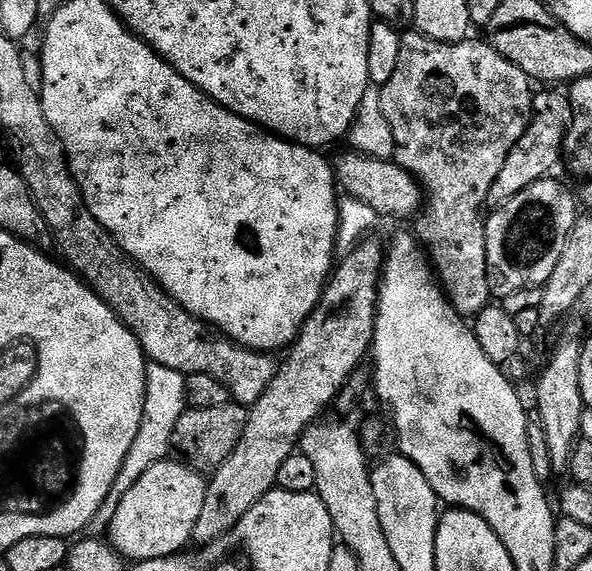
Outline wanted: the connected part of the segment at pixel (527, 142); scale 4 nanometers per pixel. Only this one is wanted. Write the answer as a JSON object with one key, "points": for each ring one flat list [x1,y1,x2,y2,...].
{"points":[[541,90,534,94,534,117,530,120,528,130,512,146,512,154,508,154,504,167,500,169,500,175,496,177,496,182,492,182,492,190,488,190,486,208,493,210,504,206,508,198,516,198,520,190,532,186,532,182,545,180,551,175,550,172,557,166,558,160,563,159,566,146,566,132,570,128,570,123,574,117,574,108,570,104,569,95,562,90]]}

